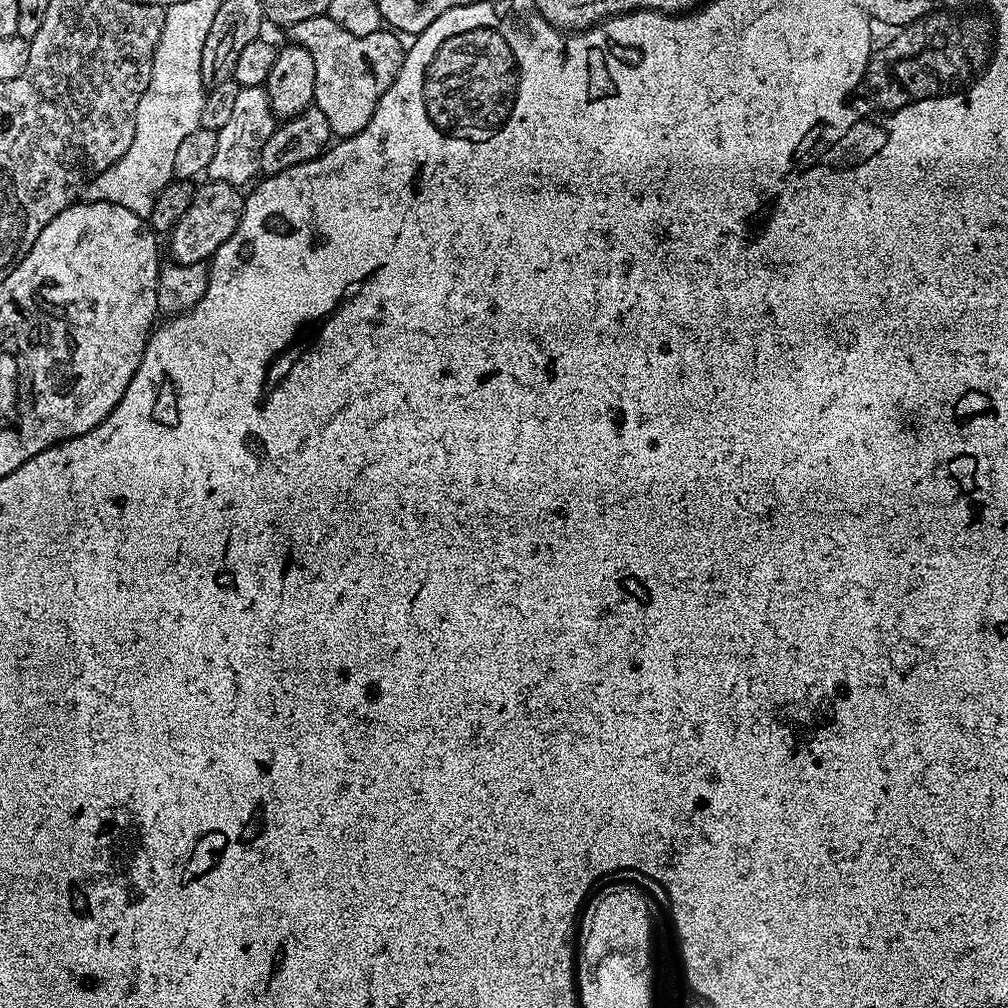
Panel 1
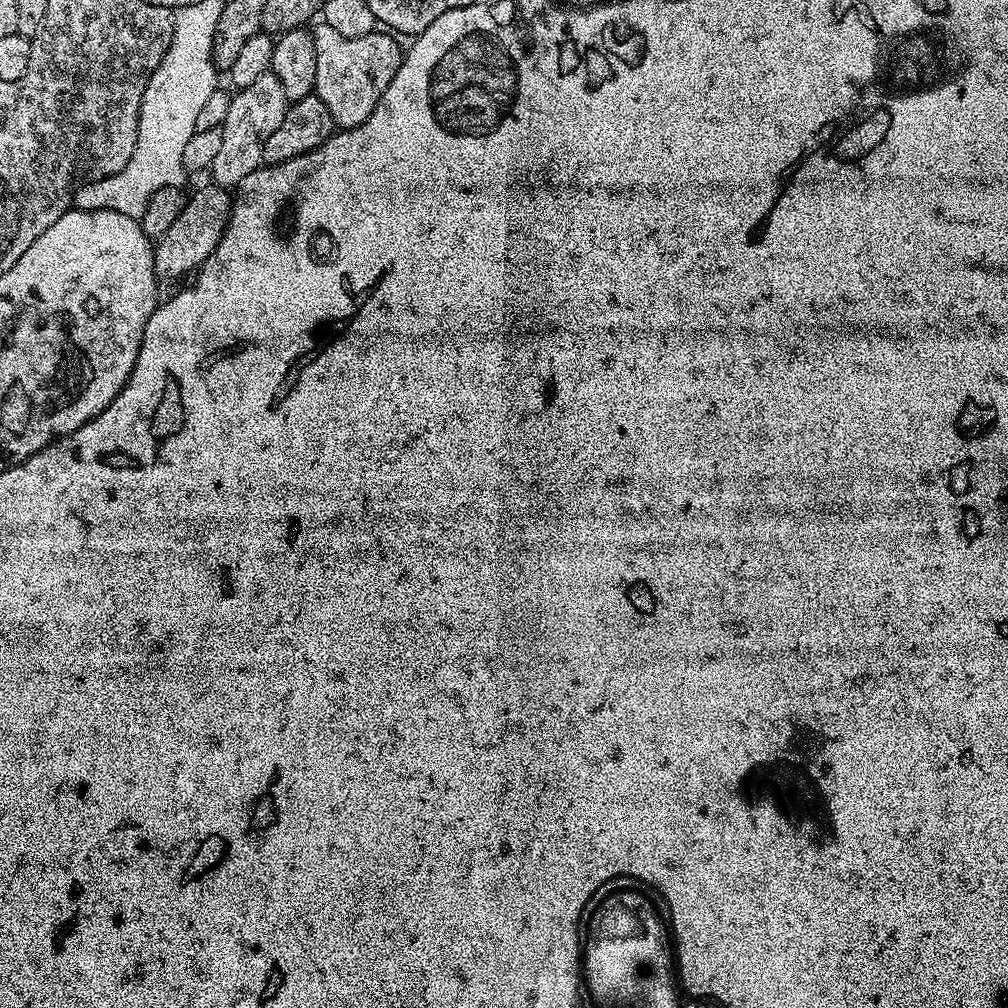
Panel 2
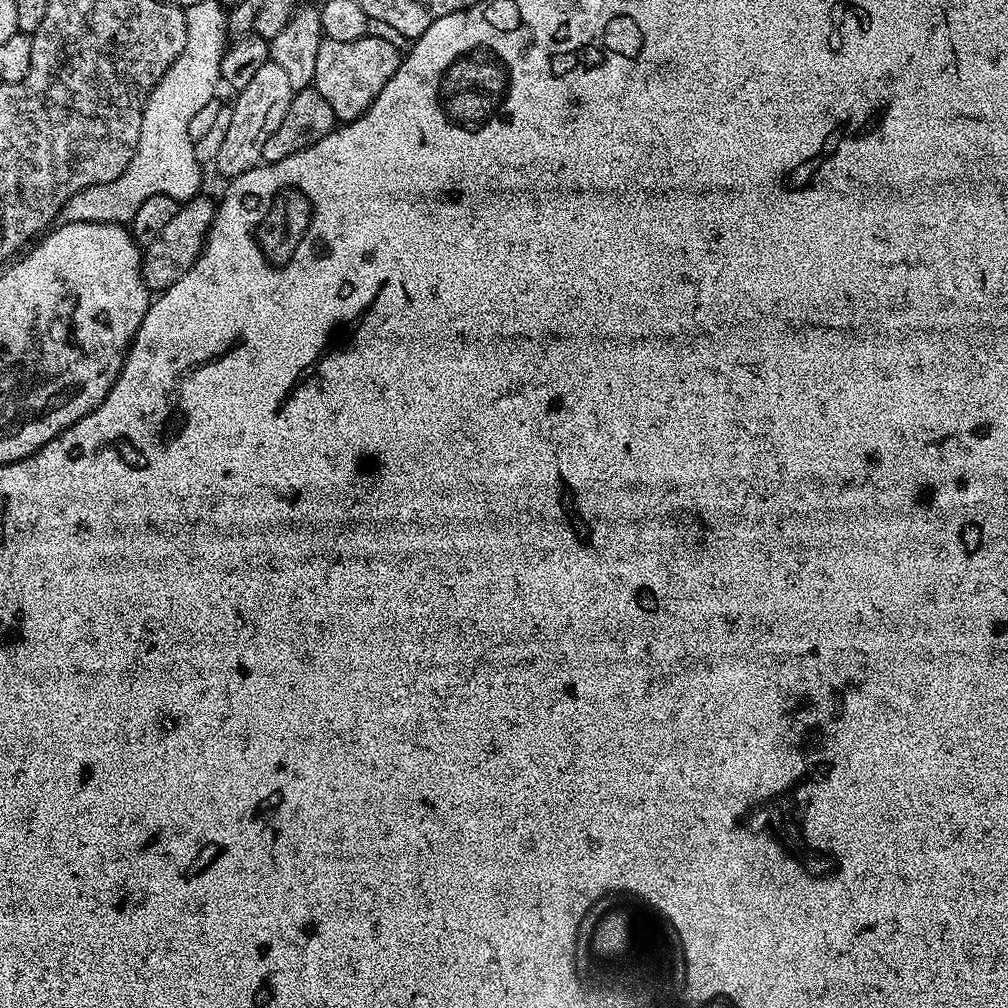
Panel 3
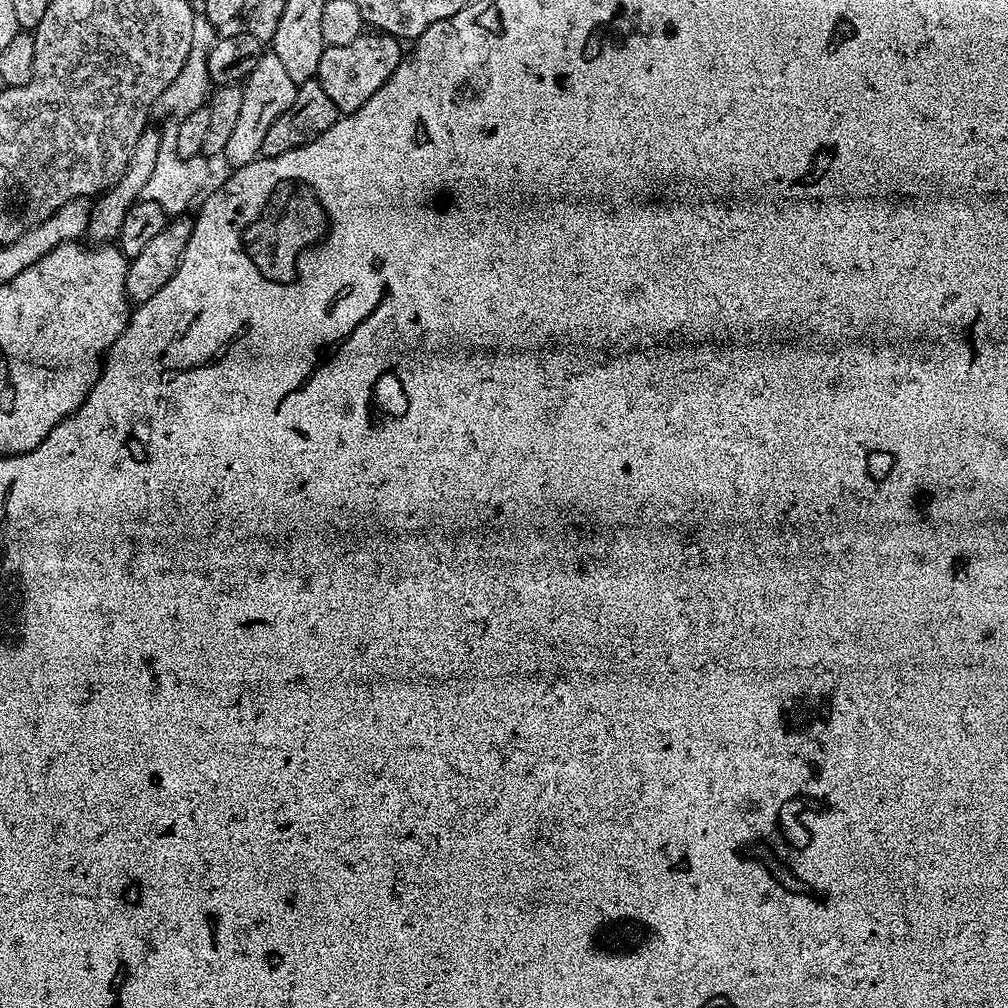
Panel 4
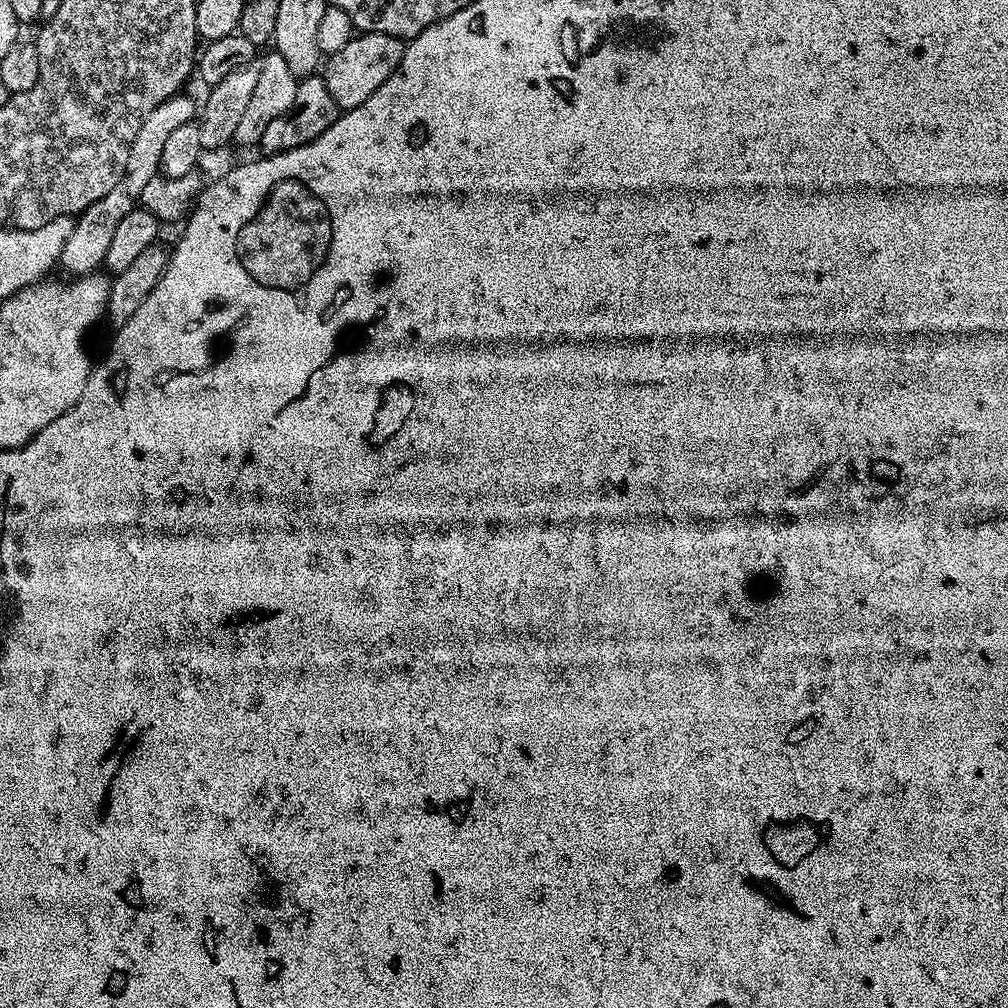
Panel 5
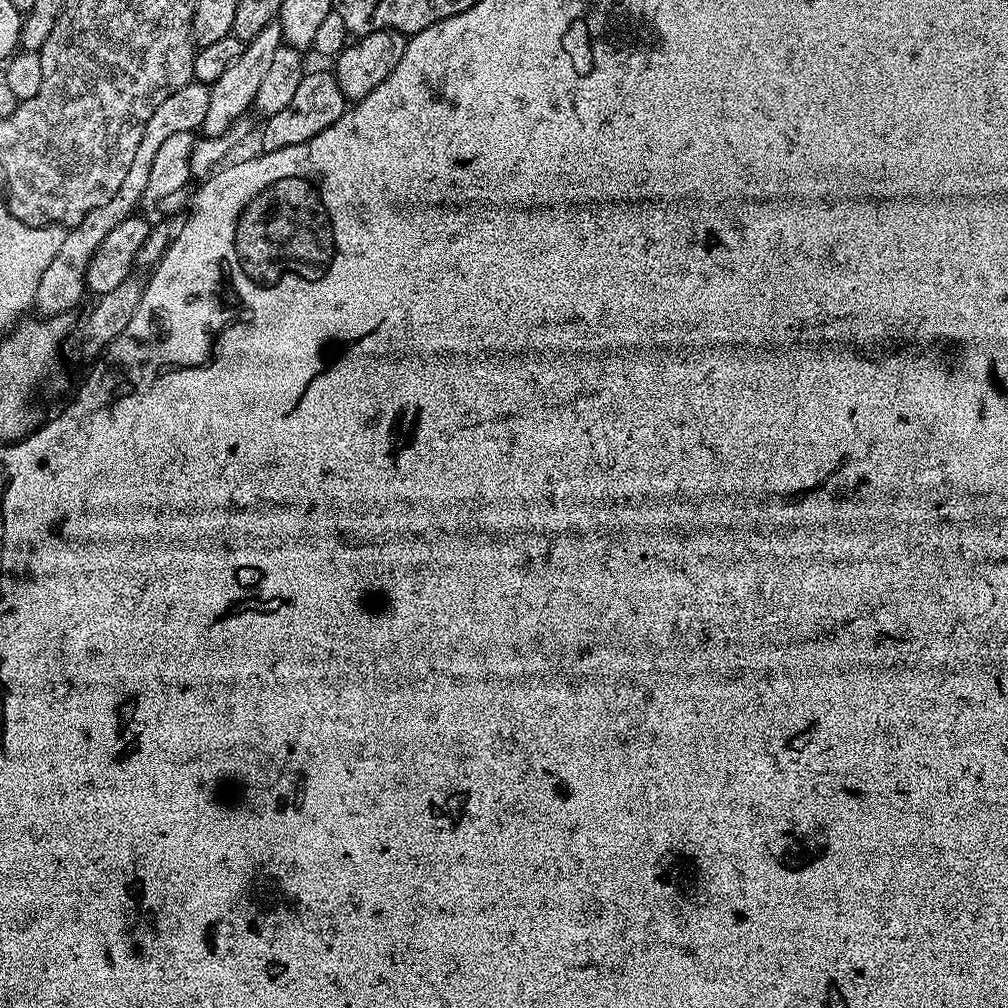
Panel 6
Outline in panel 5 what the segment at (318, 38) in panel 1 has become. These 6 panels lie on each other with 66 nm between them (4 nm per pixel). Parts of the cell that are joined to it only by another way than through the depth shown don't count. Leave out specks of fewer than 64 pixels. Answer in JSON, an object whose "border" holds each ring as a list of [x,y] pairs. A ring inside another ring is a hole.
{"border":[[[360,32],[353,35],[352,40],[342,46],[342,50],[327,57],[322,75],[326,90],[330,90],[336,105],[342,110],[362,106],[362,102],[366,102],[366,98],[370,98],[370,94],[374,94],[374,90],[378,90],[378,86],[382,86],[382,82],[390,78],[390,74],[394,74],[398,62],[402,62],[404,46],[405,41],[398,36],[381,32]]]}

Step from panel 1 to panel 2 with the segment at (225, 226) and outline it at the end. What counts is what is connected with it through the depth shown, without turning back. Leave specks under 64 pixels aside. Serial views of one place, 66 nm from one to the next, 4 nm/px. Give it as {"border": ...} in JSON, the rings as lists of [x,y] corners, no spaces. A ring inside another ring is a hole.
{"border":[[[212,182],[206,184],[205,188],[200,188],[196,193],[191,193],[188,196],[188,201],[182,210],[182,214],[178,214],[178,218],[170,226],[170,230],[166,230],[166,234],[162,234],[162,238],[155,241],[154,270],[161,281],[176,280],[179,276],[186,275],[187,272],[189,274],[195,273],[200,265],[206,262],[206,258],[210,258],[210,254],[214,254],[214,250],[226,230],[228,219],[232,213],[233,197],[223,187],[217,187]]]}

